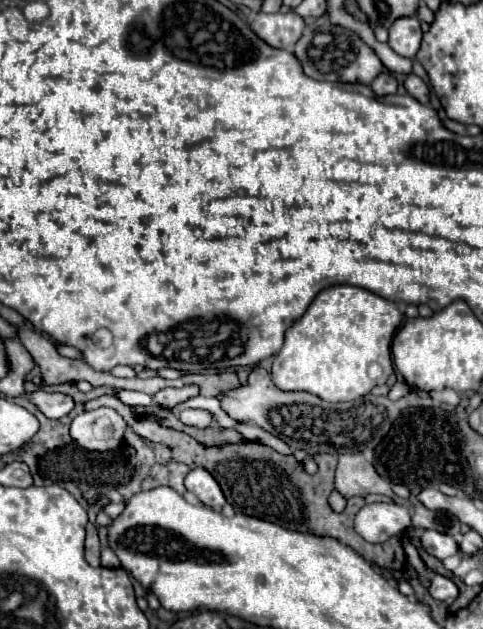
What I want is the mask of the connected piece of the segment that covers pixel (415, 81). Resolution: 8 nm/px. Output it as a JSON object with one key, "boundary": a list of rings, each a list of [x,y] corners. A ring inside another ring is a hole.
{"boundary":[[[407,78],[405,80],[405,90],[417,98],[421,104],[429,104],[429,88],[421,78]]]}

